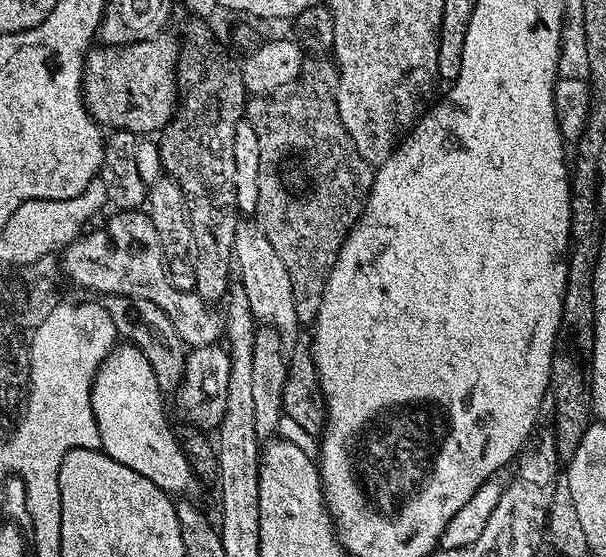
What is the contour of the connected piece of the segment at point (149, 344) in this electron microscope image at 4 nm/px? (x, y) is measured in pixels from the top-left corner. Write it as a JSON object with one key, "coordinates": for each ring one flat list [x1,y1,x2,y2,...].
{"coordinates":[[111,296,108,301,105,307,113,318,116,333,126,343,143,349,145,358,149,360,149,366,153,368,153,374,157,376,157,386,164,394,174,393,183,380,189,349,177,334,173,322,169,322,165,310,161,310,161,306,153,306,153,302,145,298]]}

